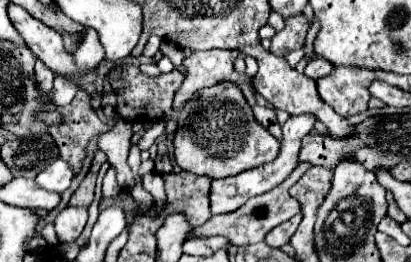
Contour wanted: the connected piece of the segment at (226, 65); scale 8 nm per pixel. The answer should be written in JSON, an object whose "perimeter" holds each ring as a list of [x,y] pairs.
{"perimeter":[[[210,49],[210,51],[196,51],[190,57],[186,57],[184,67],[188,69],[188,77],[184,79],[182,87],[176,91],[174,97],[174,111],[182,111],[184,105],[196,97],[196,93],[204,87],[210,87],[218,83],[220,79],[228,77],[234,69],[234,59],[240,57],[240,51],[222,51],[222,49]]]}

